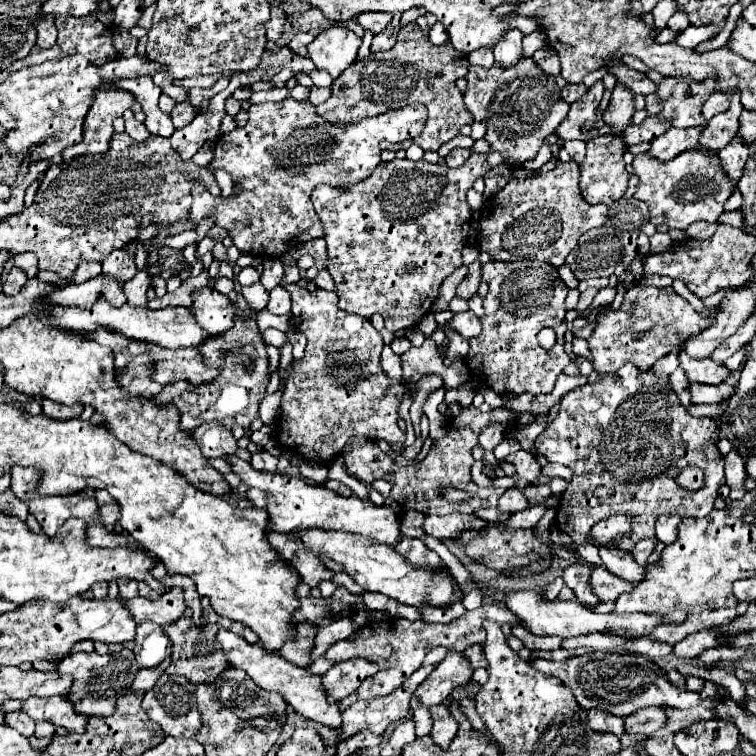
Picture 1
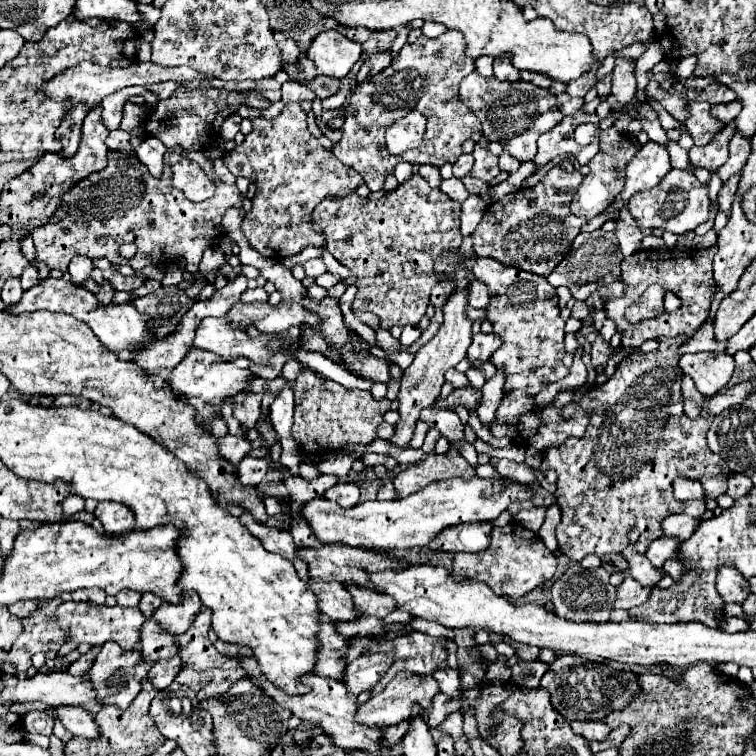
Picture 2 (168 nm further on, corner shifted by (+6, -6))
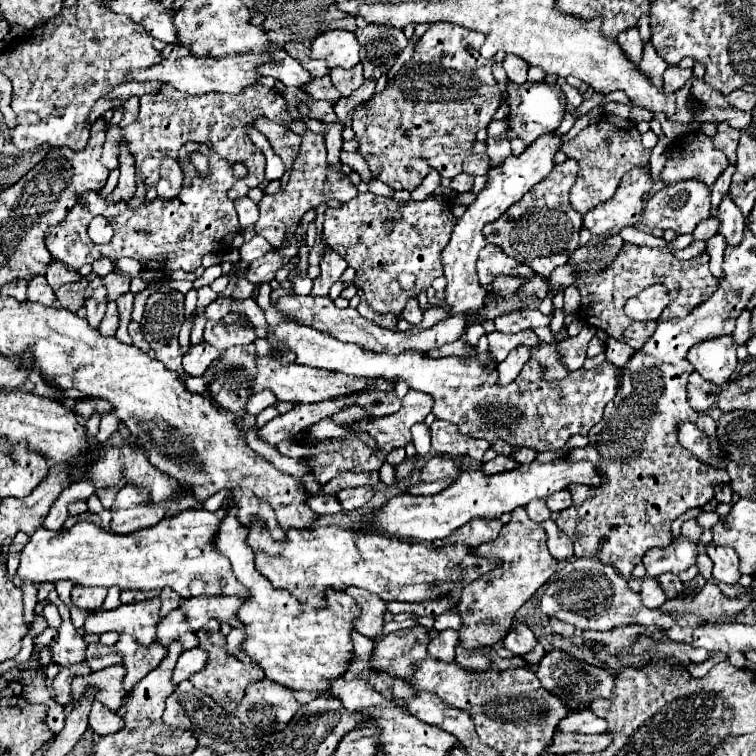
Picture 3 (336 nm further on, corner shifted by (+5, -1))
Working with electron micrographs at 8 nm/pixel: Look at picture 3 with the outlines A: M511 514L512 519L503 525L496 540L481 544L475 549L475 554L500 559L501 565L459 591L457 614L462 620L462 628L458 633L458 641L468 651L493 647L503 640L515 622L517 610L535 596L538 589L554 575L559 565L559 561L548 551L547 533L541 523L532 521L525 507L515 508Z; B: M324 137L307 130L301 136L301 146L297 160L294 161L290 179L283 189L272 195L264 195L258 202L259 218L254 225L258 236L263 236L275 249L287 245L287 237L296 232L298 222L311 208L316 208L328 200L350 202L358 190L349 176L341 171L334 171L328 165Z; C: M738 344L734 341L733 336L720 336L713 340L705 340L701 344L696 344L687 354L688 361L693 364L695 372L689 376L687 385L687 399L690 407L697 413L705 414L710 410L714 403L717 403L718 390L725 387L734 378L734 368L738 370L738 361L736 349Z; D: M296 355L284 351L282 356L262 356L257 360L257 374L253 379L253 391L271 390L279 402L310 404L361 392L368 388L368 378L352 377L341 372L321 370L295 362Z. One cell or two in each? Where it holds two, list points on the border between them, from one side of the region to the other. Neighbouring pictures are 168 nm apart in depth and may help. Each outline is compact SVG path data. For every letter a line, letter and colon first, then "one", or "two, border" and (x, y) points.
A: one
B: one
C: two, border (695, 371), (698, 371), (711, 381), (718, 389)
D: one

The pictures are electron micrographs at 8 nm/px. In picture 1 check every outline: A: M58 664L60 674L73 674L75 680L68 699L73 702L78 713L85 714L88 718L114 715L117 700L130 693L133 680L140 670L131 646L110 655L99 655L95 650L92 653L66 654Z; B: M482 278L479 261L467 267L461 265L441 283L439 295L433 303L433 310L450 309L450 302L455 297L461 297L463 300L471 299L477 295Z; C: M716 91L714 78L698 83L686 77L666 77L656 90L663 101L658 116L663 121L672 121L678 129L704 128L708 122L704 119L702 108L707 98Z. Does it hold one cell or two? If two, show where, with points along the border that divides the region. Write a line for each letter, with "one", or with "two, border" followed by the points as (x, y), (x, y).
A: one
B: two, border (468, 266), (467, 272), (455, 288), (456, 296)
C: one

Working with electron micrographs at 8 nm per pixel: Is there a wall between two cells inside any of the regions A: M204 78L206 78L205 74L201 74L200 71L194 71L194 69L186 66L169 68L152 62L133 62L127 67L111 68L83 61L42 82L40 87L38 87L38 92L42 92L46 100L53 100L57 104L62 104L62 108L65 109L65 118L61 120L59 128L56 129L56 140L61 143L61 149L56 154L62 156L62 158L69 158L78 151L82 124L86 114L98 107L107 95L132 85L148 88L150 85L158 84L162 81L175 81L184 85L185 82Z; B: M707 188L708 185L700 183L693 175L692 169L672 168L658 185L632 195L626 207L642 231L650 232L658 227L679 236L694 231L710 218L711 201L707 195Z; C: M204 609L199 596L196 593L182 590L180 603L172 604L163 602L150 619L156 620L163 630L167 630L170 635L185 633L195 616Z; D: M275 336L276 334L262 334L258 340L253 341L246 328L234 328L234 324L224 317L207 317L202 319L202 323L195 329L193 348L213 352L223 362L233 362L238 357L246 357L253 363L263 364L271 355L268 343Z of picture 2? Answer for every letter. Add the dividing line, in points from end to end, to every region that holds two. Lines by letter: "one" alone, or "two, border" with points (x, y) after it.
A: two, border (89, 110), (80, 103), (65, 117)
B: one
C: one
D: one

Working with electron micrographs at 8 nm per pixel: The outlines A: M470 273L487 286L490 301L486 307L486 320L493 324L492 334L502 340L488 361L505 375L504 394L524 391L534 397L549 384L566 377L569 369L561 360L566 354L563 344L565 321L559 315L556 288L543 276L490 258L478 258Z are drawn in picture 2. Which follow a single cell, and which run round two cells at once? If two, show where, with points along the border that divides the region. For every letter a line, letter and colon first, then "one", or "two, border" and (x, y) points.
A: one

